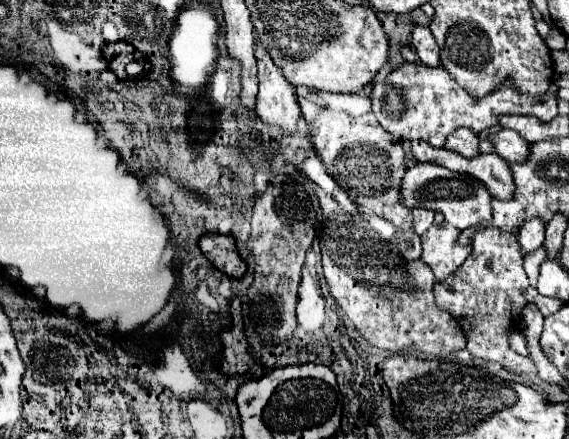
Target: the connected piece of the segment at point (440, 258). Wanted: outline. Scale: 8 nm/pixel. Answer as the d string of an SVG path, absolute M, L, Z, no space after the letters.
M440 224L440 226L428 228L420 236L422 240L420 260L432 268L436 284L450 278L452 272L456 272L462 266L462 262L470 256L466 248L460 248L460 244L454 244L454 240L458 238L458 232L460 230L450 228L448 224Z

